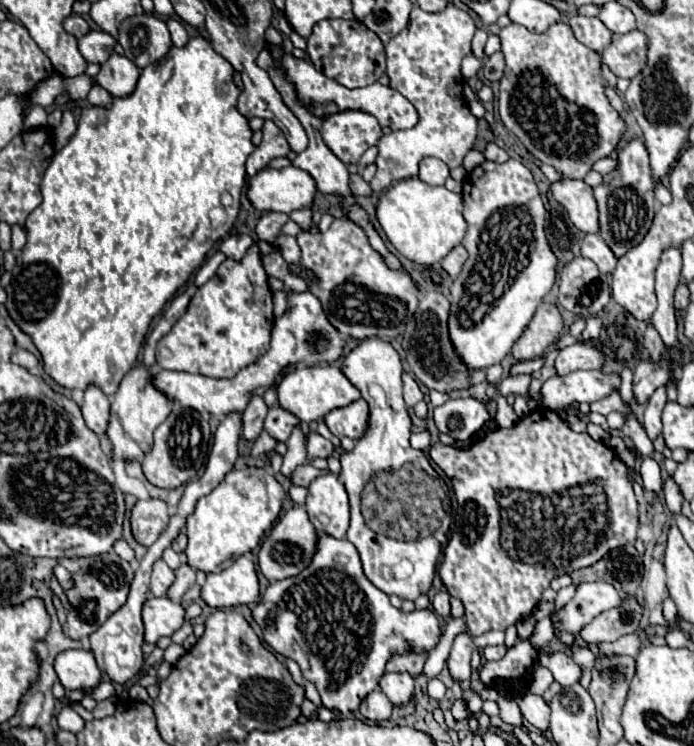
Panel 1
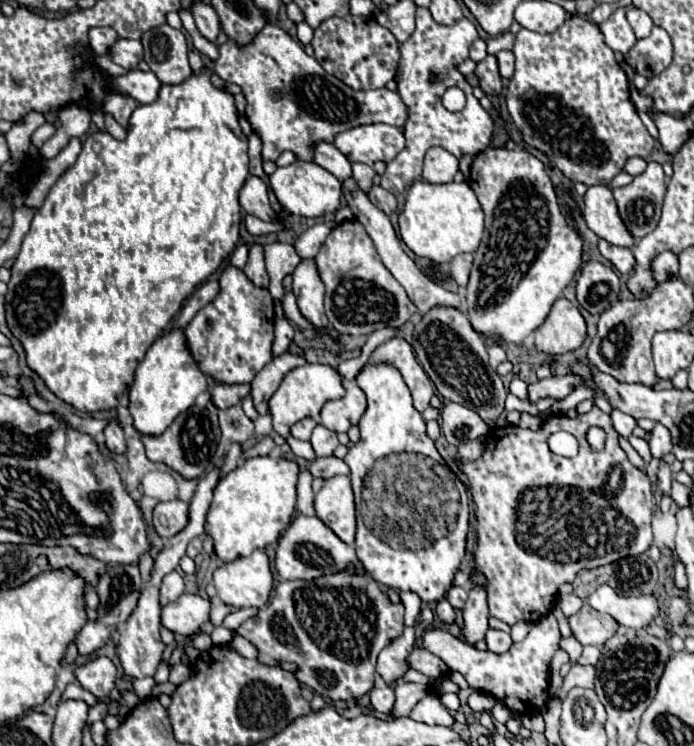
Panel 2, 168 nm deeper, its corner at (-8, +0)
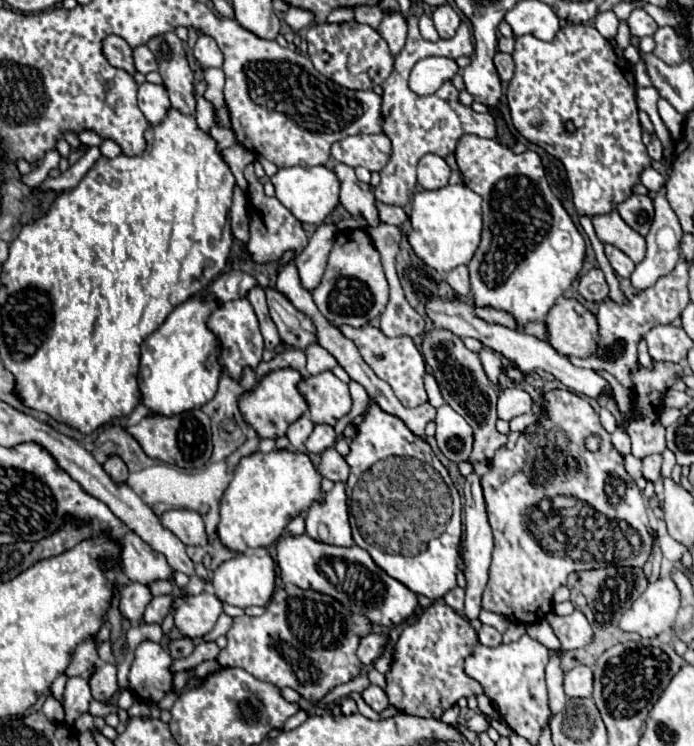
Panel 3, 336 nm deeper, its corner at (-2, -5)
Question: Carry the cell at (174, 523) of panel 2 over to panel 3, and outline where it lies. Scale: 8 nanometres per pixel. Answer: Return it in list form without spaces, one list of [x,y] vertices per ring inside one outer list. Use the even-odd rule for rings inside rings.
[[[169,510],[161,516],[161,522],[187,546],[207,546],[205,520],[195,510]]]

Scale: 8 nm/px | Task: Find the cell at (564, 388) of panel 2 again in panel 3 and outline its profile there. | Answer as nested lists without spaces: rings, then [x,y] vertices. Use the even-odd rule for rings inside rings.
[[[517,386],[505,388],[505,390],[501,390],[499,400],[497,400],[497,418],[509,422],[511,418],[515,418],[519,414],[529,412],[531,404],[533,404],[533,400],[525,390],[521,390]]]

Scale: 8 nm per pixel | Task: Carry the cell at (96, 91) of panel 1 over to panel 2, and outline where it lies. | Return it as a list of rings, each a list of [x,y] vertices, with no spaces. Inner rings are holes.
[[[105,113],[105,129],[115,137],[115,139],[125,139],[125,129],[113,119],[113,115]]]

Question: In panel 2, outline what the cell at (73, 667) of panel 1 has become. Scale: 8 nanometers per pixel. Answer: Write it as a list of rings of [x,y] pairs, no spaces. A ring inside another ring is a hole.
[[[99,655],[79,667],[75,667],[75,677],[83,689],[91,691],[97,699],[105,699],[115,689],[117,669],[111,659]]]

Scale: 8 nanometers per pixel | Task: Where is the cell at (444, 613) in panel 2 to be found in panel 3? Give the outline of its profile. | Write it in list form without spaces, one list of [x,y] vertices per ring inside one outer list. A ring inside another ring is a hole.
[[[445,602],[425,608],[417,622],[403,628],[393,646],[391,666],[385,674],[385,692],[389,696],[389,704],[405,714],[441,718],[445,710],[457,704],[459,698],[483,694],[479,682],[469,678],[463,670],[465,658],[469,658],[477,644],[479,638],[471,622],[465,616],[459,616]]]

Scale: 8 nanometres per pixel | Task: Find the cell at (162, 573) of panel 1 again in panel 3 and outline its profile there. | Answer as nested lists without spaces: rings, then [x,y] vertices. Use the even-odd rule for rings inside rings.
[[[171,596],[153,598],[145,610],[145,616],[143,616],[145,624],[161,624],[163,618],[167,616],[169,608],[171,608]]]

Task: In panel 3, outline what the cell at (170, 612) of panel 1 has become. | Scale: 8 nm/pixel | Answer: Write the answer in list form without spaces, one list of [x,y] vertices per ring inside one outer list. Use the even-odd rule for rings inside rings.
[[[201,592],[197,596],[189,596],[175,614],[175,626],[183,636],[201,638],[213,630],[219,614],[223,612],[223,602],[211,594]]]

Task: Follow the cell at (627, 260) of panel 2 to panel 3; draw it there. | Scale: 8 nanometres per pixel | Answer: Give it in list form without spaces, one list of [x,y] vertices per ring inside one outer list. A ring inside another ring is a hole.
[[[607,244],[605,246],[605,254],[607,254],[607,260],[613,266],[613,270],[615,270],[617,276],[621,276],[621,278],[629,278],[631,276],[635,264],[633,264],[633,260],[625,252],[621,252],[619,248]]]

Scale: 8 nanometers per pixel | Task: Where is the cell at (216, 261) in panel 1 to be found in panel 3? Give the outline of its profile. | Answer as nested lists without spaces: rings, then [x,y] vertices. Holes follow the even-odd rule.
[[[341,230],[329,254],[329,262],[319,286],[313,290],[313,300],[319,312],[335,326],[365,326],[377,318],[389,300],[389,284],[385,280],[379,252],[365,230]]]

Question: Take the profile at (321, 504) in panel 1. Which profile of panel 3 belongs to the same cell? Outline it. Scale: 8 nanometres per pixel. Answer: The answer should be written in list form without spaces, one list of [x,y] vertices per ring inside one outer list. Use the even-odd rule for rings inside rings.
[[[335,482],[335,488],[323,494],[321,502],[315,502],[305,518],[307,534],[325,544],[335,546],[355,546],[349,526],[349,512],[347,512],[347,496],[345,484]]]

